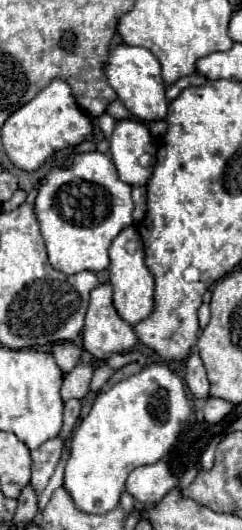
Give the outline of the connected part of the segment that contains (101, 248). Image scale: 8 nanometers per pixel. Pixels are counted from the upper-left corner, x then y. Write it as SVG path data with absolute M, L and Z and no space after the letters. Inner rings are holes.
M88 151L88 153L74 153L64 155L60 163L52 165L48 173L36 181L36 201L34 201L34 213L40 223L42 237L46 241L48 259L50 265L56 271L62 273L78 273L78 271L104 271L110 265L108 249L112 245L112 239L126 227L132 225L132 197L130 197L130 185L118 179L116 167L112 159L100 151Z

